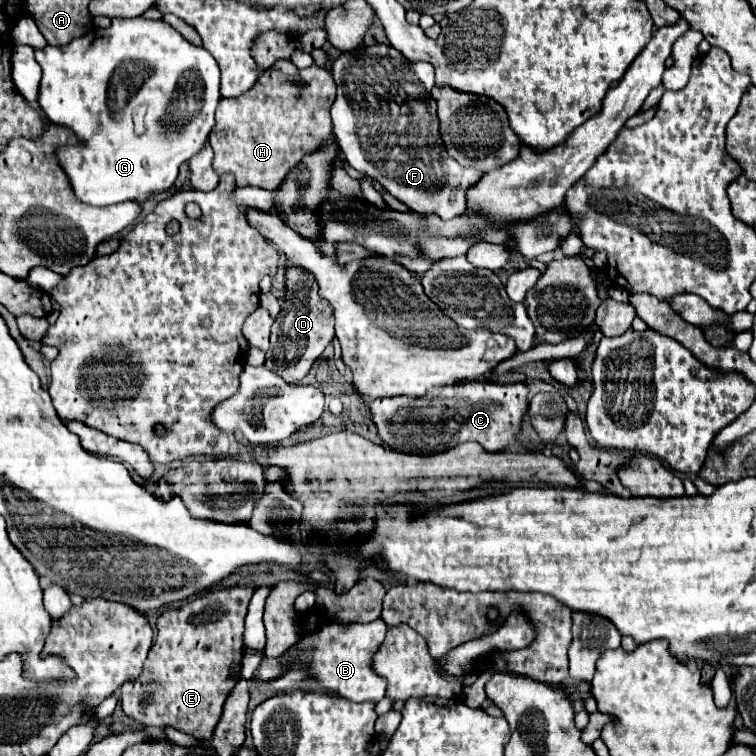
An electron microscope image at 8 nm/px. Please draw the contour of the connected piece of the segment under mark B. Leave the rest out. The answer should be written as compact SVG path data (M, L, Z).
M377 619L371 623L329 623L315 633L305 633L295 647L295 657L291 661L291 671L309 671L309 679L321 685L325 691L337 693L349 701L381 701L385 697L387 683L377 677L371 669L371 657L379 643L385 639L387 625Z

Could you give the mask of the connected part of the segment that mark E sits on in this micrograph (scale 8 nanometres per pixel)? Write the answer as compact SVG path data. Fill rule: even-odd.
M237 585L231 589L215 589L213 603L207 607L197 605L197 601L187 601L185 605L165 609L157 619L157 637L143 665L143 673L135 681L125 681L119 689L123 711L143 725L171 725L183 733L199 737L201 741L209 741L215 725L219 723L223 701L239 681L243 657L243 621L251 595L253 585Z

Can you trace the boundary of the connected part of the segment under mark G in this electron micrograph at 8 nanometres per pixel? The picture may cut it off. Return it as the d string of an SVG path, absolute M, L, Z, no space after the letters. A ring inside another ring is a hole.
M145 17L113 19L105 29L105 35L93 31L63 47L45 45L43 49L35 49L35 59L43 69L37 103L51 123L69 127L77 137L77 145L57 147L57 159L69 177L77 199L87 205L107 207L123 201L141 203L167 191L177 179L179 165L189 161L203 149L203 145L207 145L207 137L215 127L215 109L221 99L219 65L205 47L189 43L165 21L151 21ZM142 105L147 106L144 129L142 133L137 133L134 115Z

